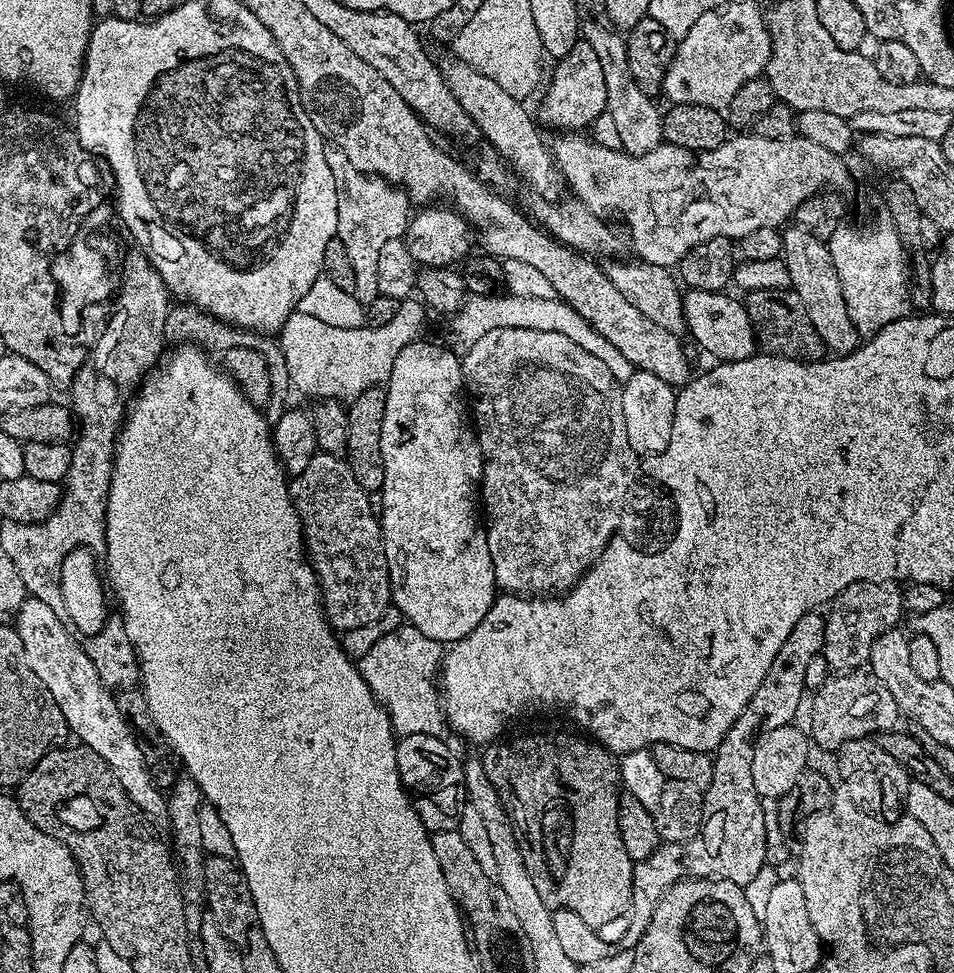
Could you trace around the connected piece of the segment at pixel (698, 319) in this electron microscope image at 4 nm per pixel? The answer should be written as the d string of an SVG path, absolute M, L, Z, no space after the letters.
M694 292L683 293L684 326L687 335L696 339L696 344L704 352L709 352L716 362L738 362L757 355L756 337L752 335L750 314L746 314L743 303L739 299L728 296L723 292Z

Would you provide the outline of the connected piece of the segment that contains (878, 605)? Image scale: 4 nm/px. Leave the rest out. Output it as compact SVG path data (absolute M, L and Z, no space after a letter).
M863 580L846 586L833 598L831 604L827 605L824 616L824 650L823 655L833 673L859 672L865 667L870 658L870 650L874 642L883 634L891 632L897 627L900 615L905 615L904 593L901 585L894 580Z

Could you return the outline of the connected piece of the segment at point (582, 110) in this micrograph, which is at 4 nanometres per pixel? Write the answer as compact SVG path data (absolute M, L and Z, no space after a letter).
M583 42L576 44L574 50L570 50L570 54L563 57L559 61L560 64L556 69L551 69L550 79L547 81L546 87L543 89L540 100L540 116L538 112L538 120L541 125L549 124L552 128L560 128L561 133L564 134L576 134L581 130L588 130L592 123L595 122L599 116L603 117L606 112L606 81L604 81L602 75L602 65L598 63L598 54L594 54L594 50L590 50L590 46Z

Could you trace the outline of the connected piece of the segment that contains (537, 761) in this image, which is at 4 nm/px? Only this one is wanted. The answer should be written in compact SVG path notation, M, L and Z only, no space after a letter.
M556 732L553 736L505 739L487 745L482 759L486 778L490 778L494 790L498 790L498 798L502 798L522 850L526 870L530 870L530 879L539 896L549 901L553 909L582 918L586 926L604 930L607 924L614 923L620 915L623 917L632 907L634 861L630 854L626 854L626 846L622 846L618 832L622 785L617 757L600 744L580 736Z

